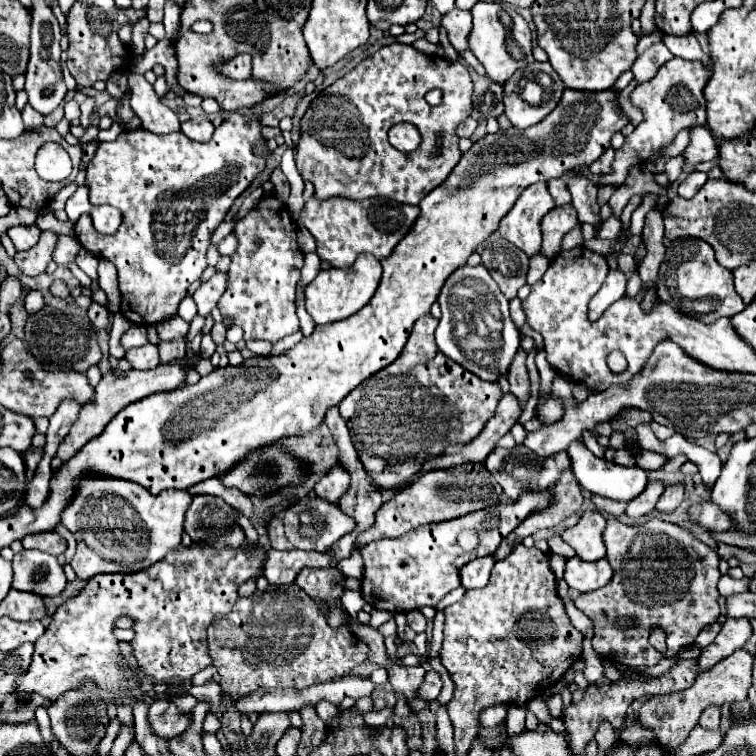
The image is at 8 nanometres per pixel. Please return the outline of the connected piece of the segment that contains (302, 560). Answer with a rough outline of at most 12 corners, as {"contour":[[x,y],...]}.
{"contour":[[268,550],[270,586],[294,584],[302,568],[330,568],[332,551]]}

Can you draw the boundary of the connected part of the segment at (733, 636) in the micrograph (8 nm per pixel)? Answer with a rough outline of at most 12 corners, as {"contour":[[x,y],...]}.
{"contour":[[728,618],[702,650],[700,670],[712,668],[750,636],[748,618]]}

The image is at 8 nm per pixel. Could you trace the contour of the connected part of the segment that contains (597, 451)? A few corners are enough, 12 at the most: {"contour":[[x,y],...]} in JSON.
{"contour":[[589,430],[581,436],[585,446],[596,456],[604,457],[602,447]]}

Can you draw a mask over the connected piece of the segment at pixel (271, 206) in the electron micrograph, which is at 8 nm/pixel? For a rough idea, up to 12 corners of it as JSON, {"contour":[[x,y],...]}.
{"contour":[[274,194],[234,226],[218,308],[244,340],[300,328],[304,254]]}

